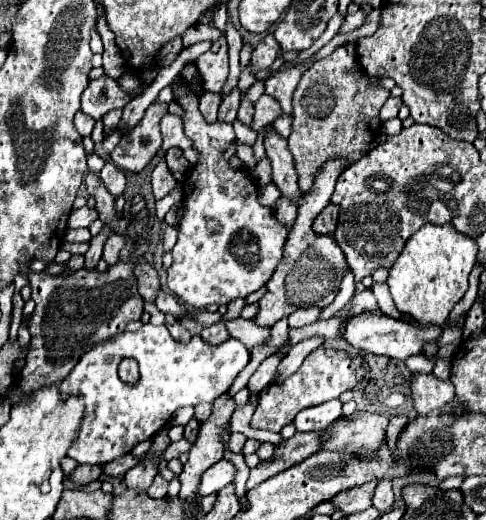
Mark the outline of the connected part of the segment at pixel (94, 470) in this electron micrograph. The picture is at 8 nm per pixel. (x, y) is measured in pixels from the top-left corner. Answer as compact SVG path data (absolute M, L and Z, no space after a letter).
M78 464L78 468L70 474L70 482L72 482L72 488L82 488L86 484L90 484L92 480L98 480L102 476L102 466L84 466L84 464Z

